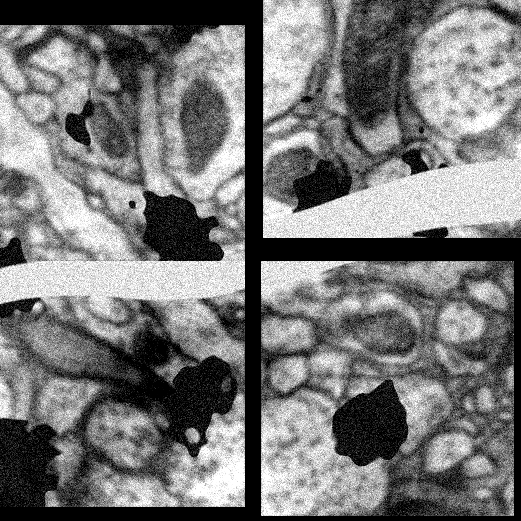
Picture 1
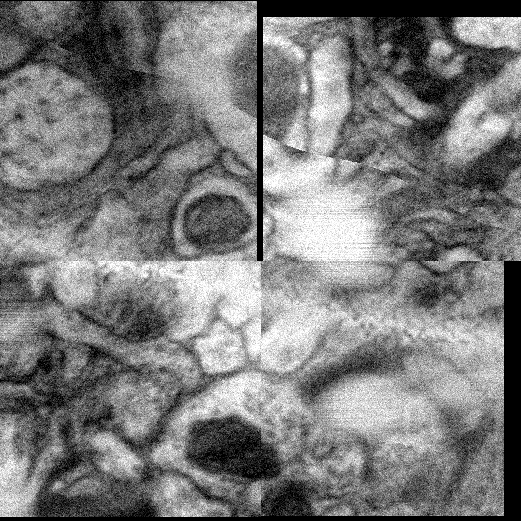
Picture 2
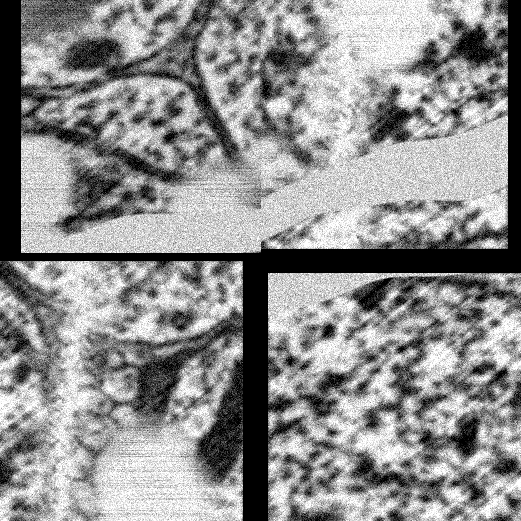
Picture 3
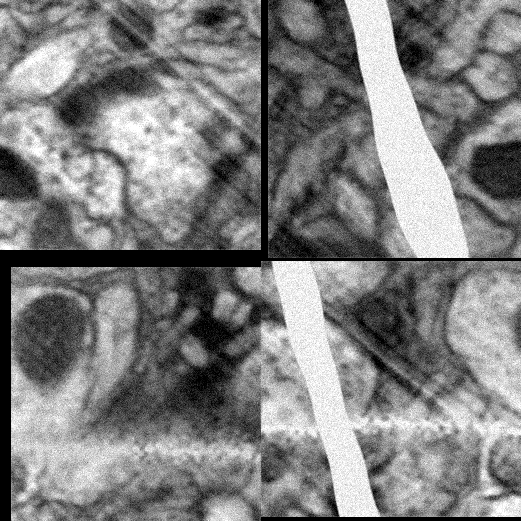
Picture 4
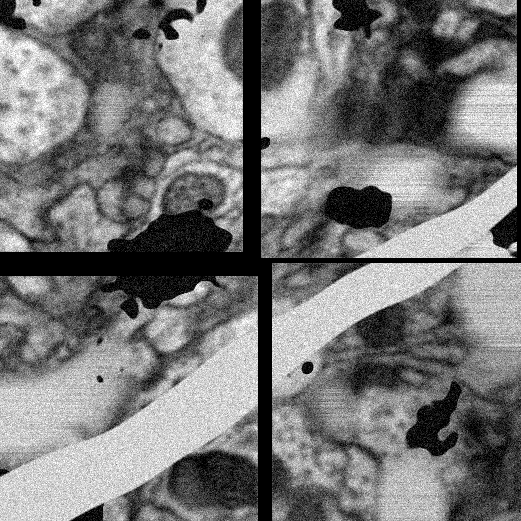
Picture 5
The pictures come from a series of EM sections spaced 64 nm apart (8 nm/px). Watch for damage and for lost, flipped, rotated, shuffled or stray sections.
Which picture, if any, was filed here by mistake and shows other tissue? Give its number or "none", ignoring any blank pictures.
3

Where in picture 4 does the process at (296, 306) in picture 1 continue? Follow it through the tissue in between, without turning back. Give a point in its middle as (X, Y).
(479, 3)

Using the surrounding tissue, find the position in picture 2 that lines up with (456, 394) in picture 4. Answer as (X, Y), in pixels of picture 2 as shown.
(188, 147)

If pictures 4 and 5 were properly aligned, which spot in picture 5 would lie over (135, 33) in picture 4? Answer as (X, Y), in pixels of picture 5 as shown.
(384, 330)

